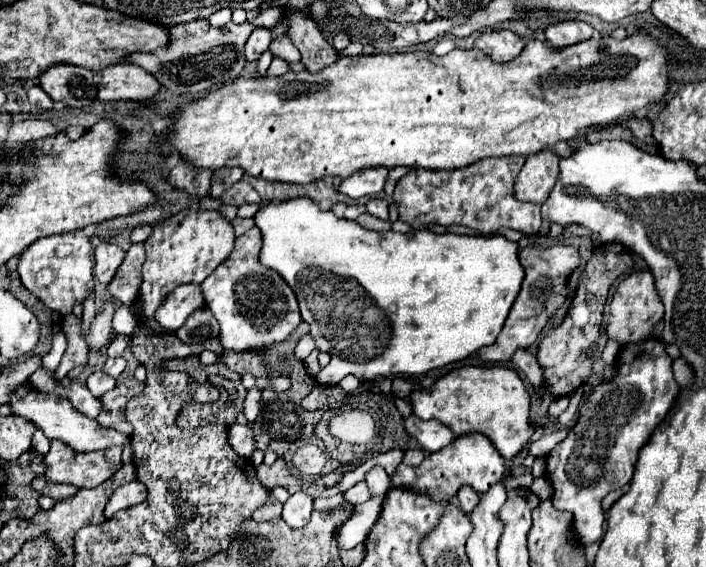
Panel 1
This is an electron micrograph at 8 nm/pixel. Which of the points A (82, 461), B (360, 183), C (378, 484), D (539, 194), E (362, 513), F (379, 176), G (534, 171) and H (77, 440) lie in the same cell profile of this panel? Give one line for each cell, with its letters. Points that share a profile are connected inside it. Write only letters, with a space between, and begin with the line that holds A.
A
B F
C
D G
E
H

